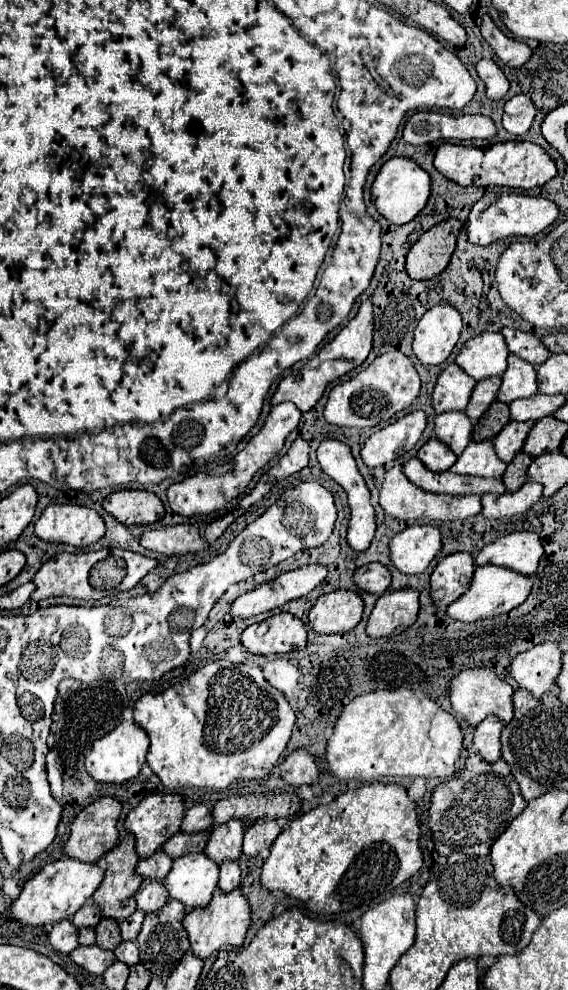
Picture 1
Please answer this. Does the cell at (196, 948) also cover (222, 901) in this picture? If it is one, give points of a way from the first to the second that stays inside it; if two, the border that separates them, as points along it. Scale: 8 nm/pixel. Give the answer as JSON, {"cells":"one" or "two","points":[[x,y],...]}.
{"cells":"one","points":[[209,949]]}

